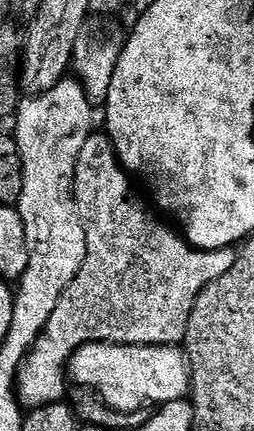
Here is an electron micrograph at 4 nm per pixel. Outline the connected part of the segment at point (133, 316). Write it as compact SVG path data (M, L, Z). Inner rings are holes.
M93 133L86 141L86 145L82 145L82 153L78 153L76 180L72 186L72 192L76 198L76 212L80 214L80 220L84 223L86 229L86 261L82 261L82 269L78 269L78 277L74 277L74 281L70 281L70 285L62 293L62 297L58 301L58 309L54 309L46 329L38 337L38 341L29 351L27 359L24 360L24 366L20 369L18 390L20 402L25 408L45 407L51 403L61 402L65 398L64 394L68 391L68 385L70 387L70 376L66 368L72 362L72 355L85 343L119 343L122 346L132 345L134 347L171 347L183 344L186 329L190 325L190 313L194 309L196 298L211 283L218 281L218 277L222 277L222 273L226 273L226 269L230 269L230 265L234 265L237 252L233 248L223 247L221 251L197 251L196 248L190 246L187 239L181 237L177 232L176 236L166 224L159 223L140 204L139 197L132 192L132 187L128 184L128 179L130 180L129 172L120 166L120 158L112 148L112 140L108 138L107 134Z

